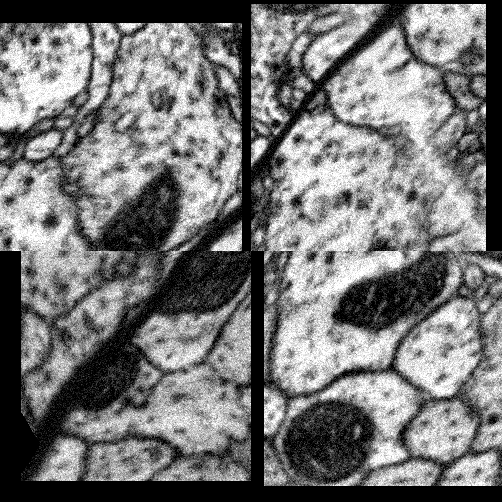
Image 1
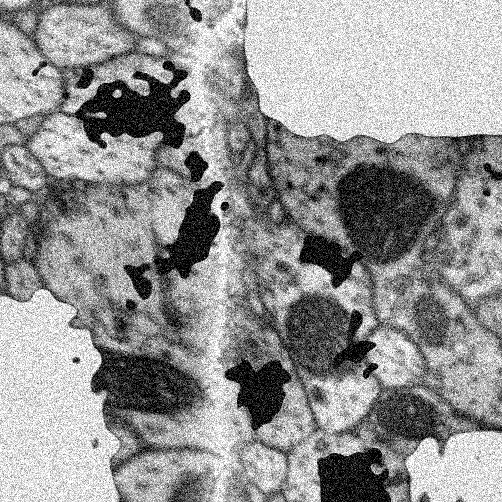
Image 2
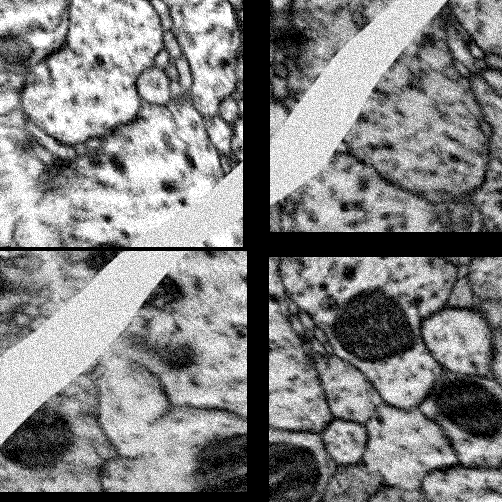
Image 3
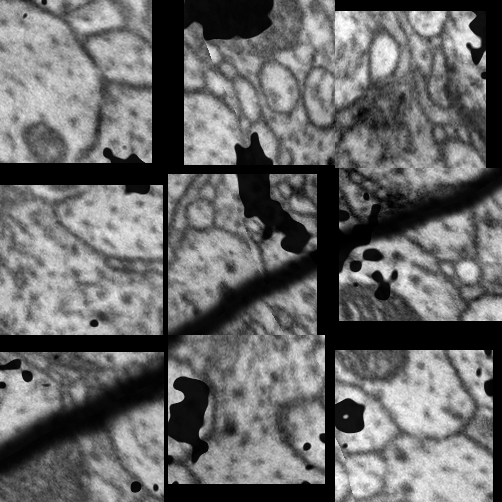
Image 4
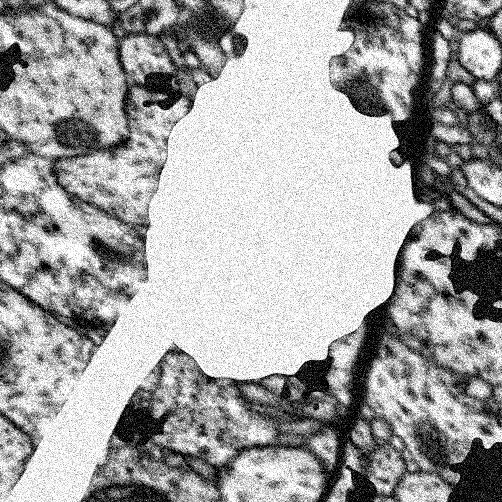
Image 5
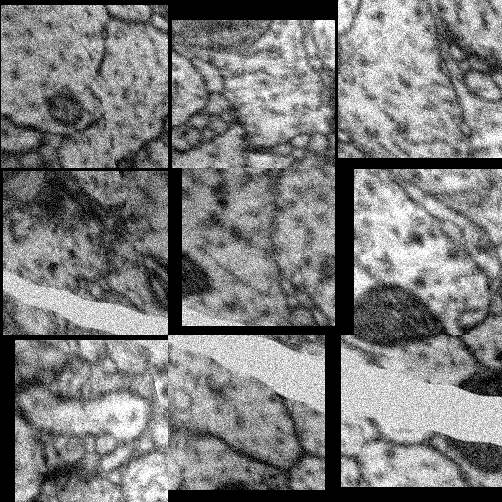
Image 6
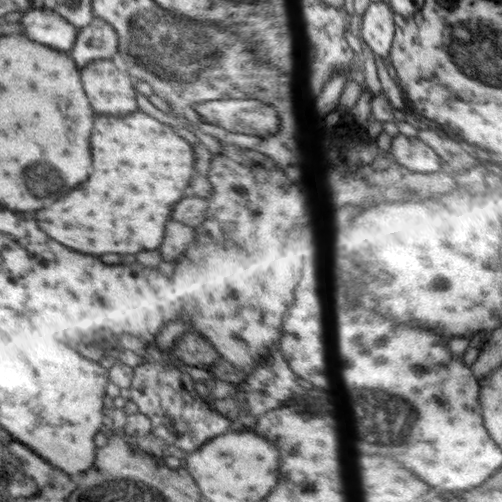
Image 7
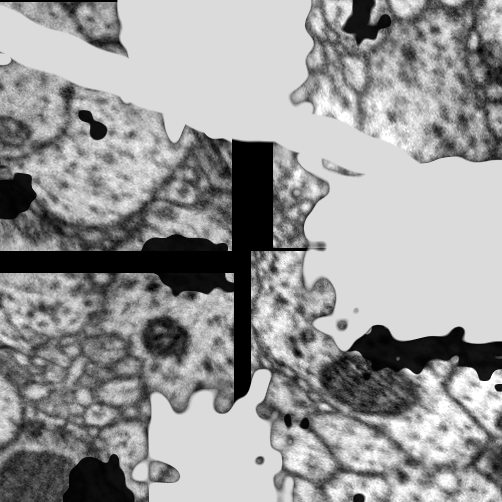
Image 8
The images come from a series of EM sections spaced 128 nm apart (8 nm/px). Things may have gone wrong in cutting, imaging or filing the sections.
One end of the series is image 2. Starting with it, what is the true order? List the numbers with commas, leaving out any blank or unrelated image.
2, 1, 3, 6, 8, 4, 7, 5

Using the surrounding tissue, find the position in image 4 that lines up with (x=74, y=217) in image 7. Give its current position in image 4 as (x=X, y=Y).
(x=92, y=210)

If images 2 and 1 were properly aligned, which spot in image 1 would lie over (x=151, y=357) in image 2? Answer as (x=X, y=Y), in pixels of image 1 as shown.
(x=380, y=267)

